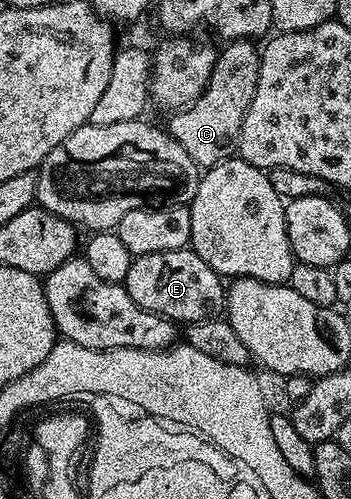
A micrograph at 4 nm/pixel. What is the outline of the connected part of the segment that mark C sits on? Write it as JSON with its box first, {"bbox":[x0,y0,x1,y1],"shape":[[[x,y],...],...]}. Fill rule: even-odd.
{"bbox":[165,39,260,169],"shape":[[[254,39],[224,43],[223,48],[218,49],[213,74],[203,87],[203,93],[187,107],[172,111],[171,121],[165,124],[166,131],[200,169],[220,164],[232,155],[236,147],[249,102],[253,102],[253,94],[257,94],[260,49],[257,44],[255,48],[255,44]]]}

